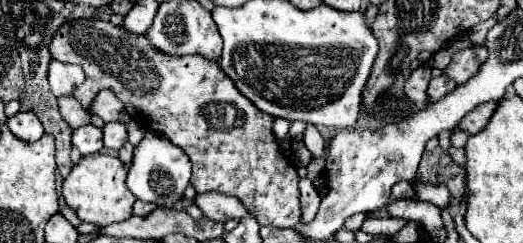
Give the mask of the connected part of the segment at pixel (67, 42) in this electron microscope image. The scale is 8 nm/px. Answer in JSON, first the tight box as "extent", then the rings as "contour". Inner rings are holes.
{"extent":[49,19,301,227],"contour":[[[77,19],[65,23],[51,41],[49,51],[53,59],[75,63],[85,71],[85,83],[73,93],[73,97],[79,99],[85,109],[89,109],[101,89],[111,87],[135,123],[147,131],[165,135],[173,145],[183,149],[193,163],[191,185],[197,189],[197,193],[219,191],[233,195],[261,225],[295,227],[301,221],[297,187],[299,175],[295,163],[283,155],[283,149],[277,143],[273,133],[275,117],[259,111],[245,95],[239,95],[239,89],[235,83],[231,83],[231,79],[227,79],[227,75],[223,75],[223,69],[217,61],[207,61],[199,55],[171,57],[157,51],[145,35],[133,35],[123,27],[115,27],[109,21],[99,19]]]}

